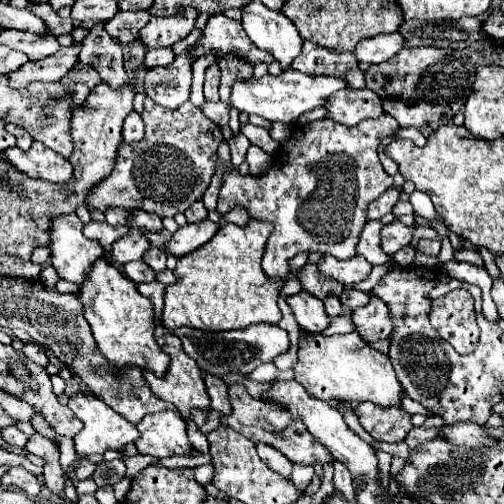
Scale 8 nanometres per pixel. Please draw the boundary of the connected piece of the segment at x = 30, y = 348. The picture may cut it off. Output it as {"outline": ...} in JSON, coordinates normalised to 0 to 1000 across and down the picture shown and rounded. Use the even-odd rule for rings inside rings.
{"outline":[[[50,679],[50,687],[46,687],[46,702],[50,702],[58,714],[73,718],[73,722],[89,722],[89,718],[93,718],[89,702],[85,702],[69,683],[62,683],[62,679]]]}

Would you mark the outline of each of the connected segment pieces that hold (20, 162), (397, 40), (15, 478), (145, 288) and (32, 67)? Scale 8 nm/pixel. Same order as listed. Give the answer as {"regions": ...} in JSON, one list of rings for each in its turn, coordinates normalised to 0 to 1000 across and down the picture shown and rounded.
{"regions":[[[[65,282],[62,298],[46,302],[38,294],[10,298],[14,317],[62,353],[85,353],[97,361],[133,361],[145,349],[141,321],[121,306],[97,298],[81,282]]],[[[776,63],[732,79],[716,79],[716,87],[704,99],[704,111],[712,123],[752,127],[780,115],[796,95],[804,95],[804,75],[792,63]]],[[[22,929],[14,940],[2,944],[2,960],[6,964],[34,964],[34,968],[50,972],[58,984],[81,980],[77,952],[62,937],[54,937],[50,929]]],[[[304,556],[304,560],[296,560],[296,563],[276,563],[272,571],[276,571],[276,579],[280,579],[284,587],[292,587],[292,591],[304,599],[312,643],[319,643],[319,639],[315,639],[315,627],[319,627],[319,595],[323,595],[319,560],[315,560],[315,556]]],[[[149,83],[137,95],[121,95],[105,111],[93,111],[73,123],[54,123],[42,131],[42,139],[22,143],[22,175],[50,175],[62,163],[113,163],[121,159],[153,123],[153,111],[161,103],[161,87]]]]}

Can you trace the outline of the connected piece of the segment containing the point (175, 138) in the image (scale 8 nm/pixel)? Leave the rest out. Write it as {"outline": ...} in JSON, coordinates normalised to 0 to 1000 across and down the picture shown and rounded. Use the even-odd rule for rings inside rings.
{"outline":[[[292,194],[280,234],[288,246],[288,274],[272,286],[240,286],[224,345],[204,361],[196,361],[169,397],[177,417],[208,421],[212,413],[248,413],[248,417],[288,417],[319,433],[339,433],[351,421],[367,421],[383,401],[403,393],[403,381],[411,377],[423,349],[431,290],[442,282],[438,254],[427,242],[419,242],[379,202],[367,202],[351,218],[331,218],[319,214],[315,206],[304,206],[304,198]]]}

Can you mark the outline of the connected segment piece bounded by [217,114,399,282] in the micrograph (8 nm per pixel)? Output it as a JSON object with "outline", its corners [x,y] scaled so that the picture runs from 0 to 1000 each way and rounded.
{"outline":[[[760,226],[740,238],[720,238],[708,250],[681,250],[653,234],[613,242],[605,250],[581,250],[577,274],[558,286],[558,298],[542,313],[538,337],[526,349],[474,345],[470,337],[454,337],[442,345],[442,365],[435,377],[431,421],[446,429],[462,409],[478,409],[494,421],[502,437],[530,437],[542,444],[542,460],[530,476],[526,508],[522,508],[522,540],[538,556],[569,560],[577,552],[573,516],[593,500],[637,500],[661,504],[673,516],[700,512],[704,488],[712,480],[712,464],[728,440],[728,409],[748,397],[768,373],[780,369],[780,353],[760,337],[752,321],[752,286],[772,270],[788,266],[792,246],[772,226]]]}

